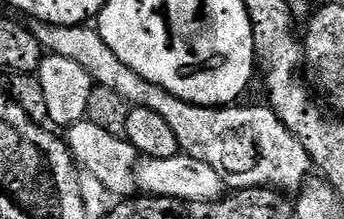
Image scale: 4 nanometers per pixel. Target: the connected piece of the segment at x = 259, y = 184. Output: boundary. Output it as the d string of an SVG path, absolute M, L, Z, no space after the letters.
M36 22L31 29L45 53L78 62L78 66L90 74L93 82L106 86L106 90L114 90L114 94L122 94L131 107L154 110L154 114L166 118L166 122L170 122L170 130L174 130L178 137L181 153L206 162L206 166L214 166L229 189L275 188L285 194L296 194L309 179L308 171L314 168L312 159L306 154L302 142L298 142L298 138L286 130L271 107L203 108L186 102L170 94L170 90L162 90L162 86L146 82L142 74L134 74L134 70L130 70L130 66L126 66L126 62L118 59L114 50L102 42L99 31L88 24L56 26Z

